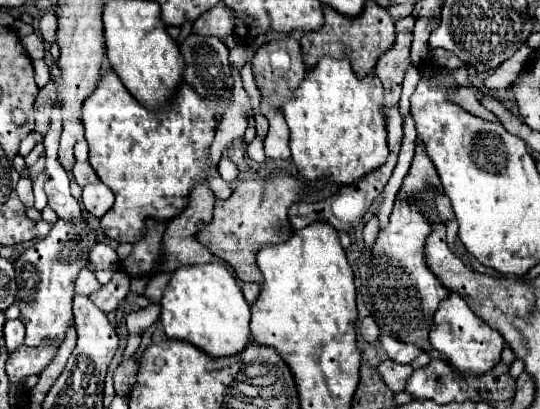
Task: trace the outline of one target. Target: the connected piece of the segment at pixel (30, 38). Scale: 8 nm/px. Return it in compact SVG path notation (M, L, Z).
M28 34L28 36L24 36L22 40L22 46L24 46L24 50L28 52L28 56L32 60L42 59L45 56L45 47L44 42L42 42L42 38L38 36L38 34Z

